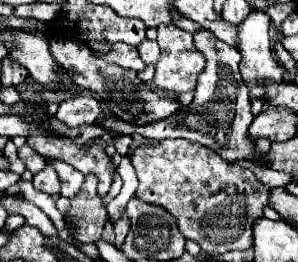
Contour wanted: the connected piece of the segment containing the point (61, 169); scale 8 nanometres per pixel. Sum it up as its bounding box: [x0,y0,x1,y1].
[46,159,84,199]

